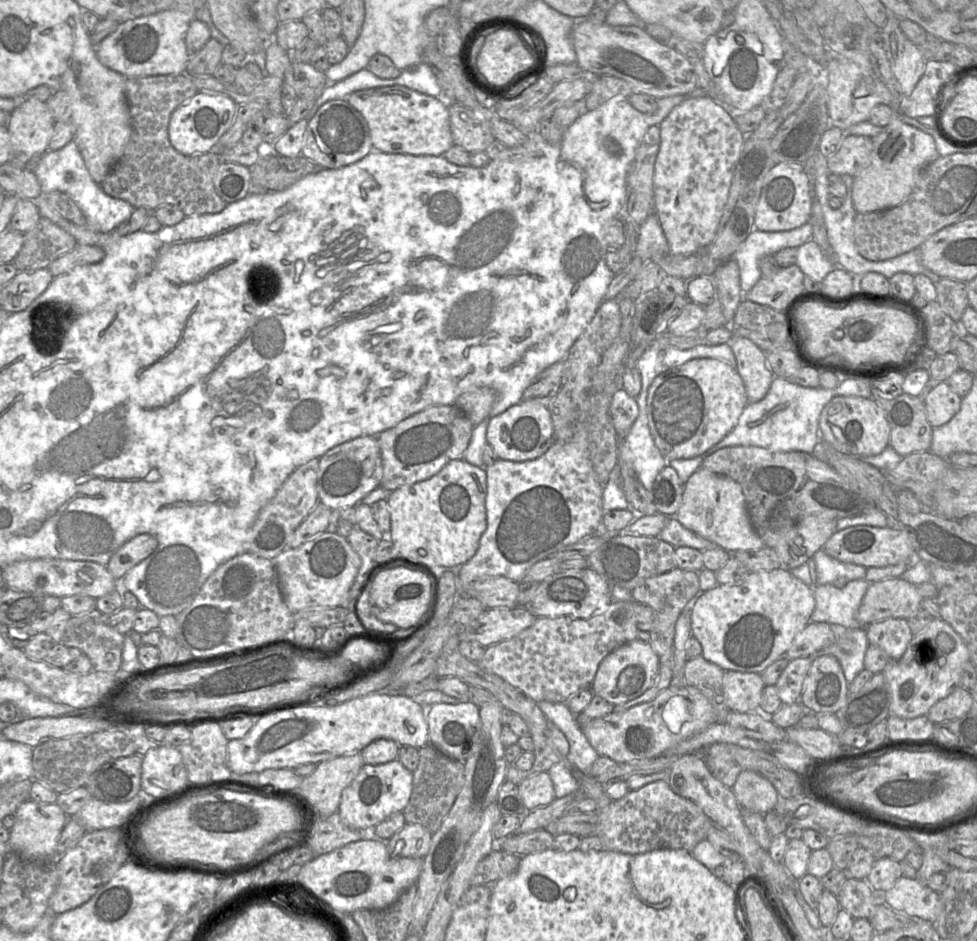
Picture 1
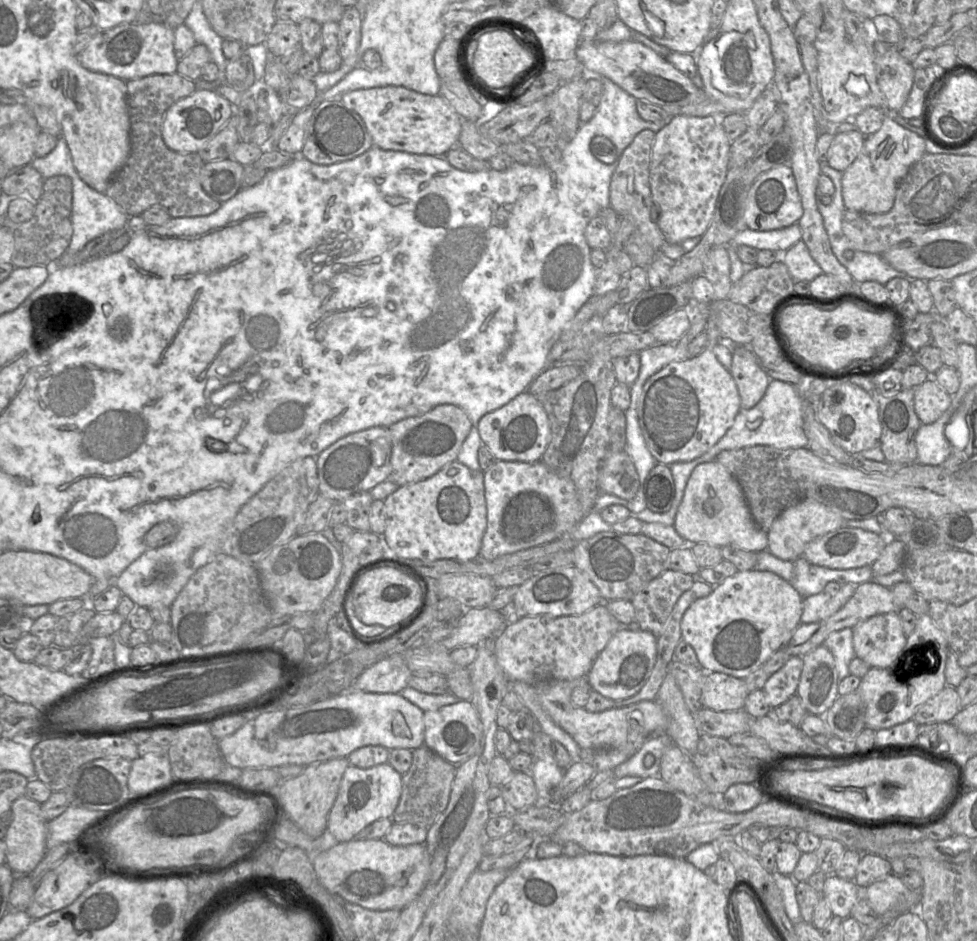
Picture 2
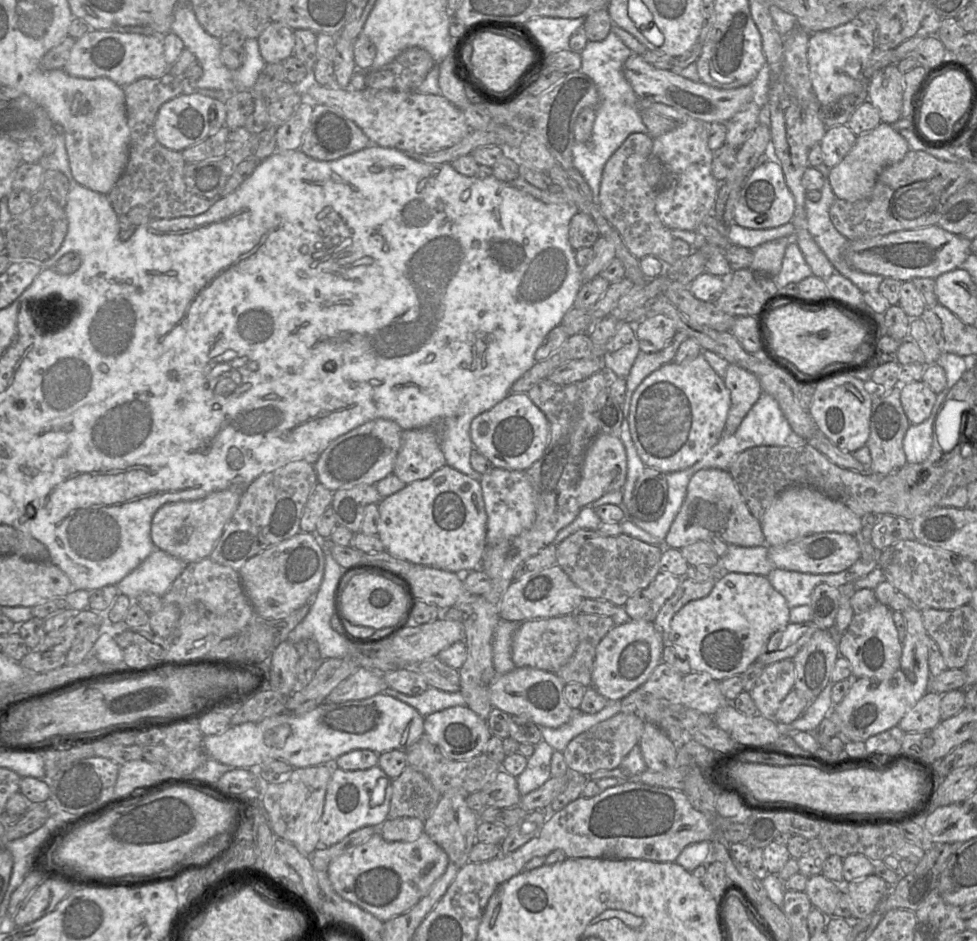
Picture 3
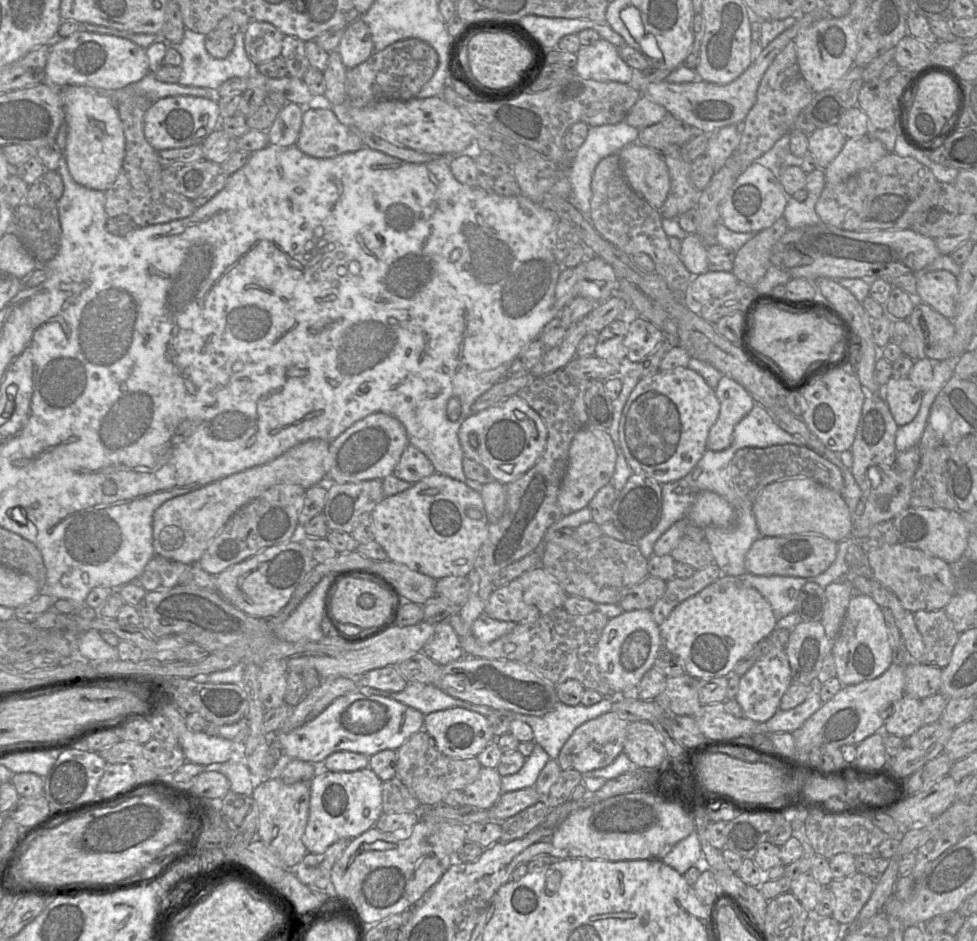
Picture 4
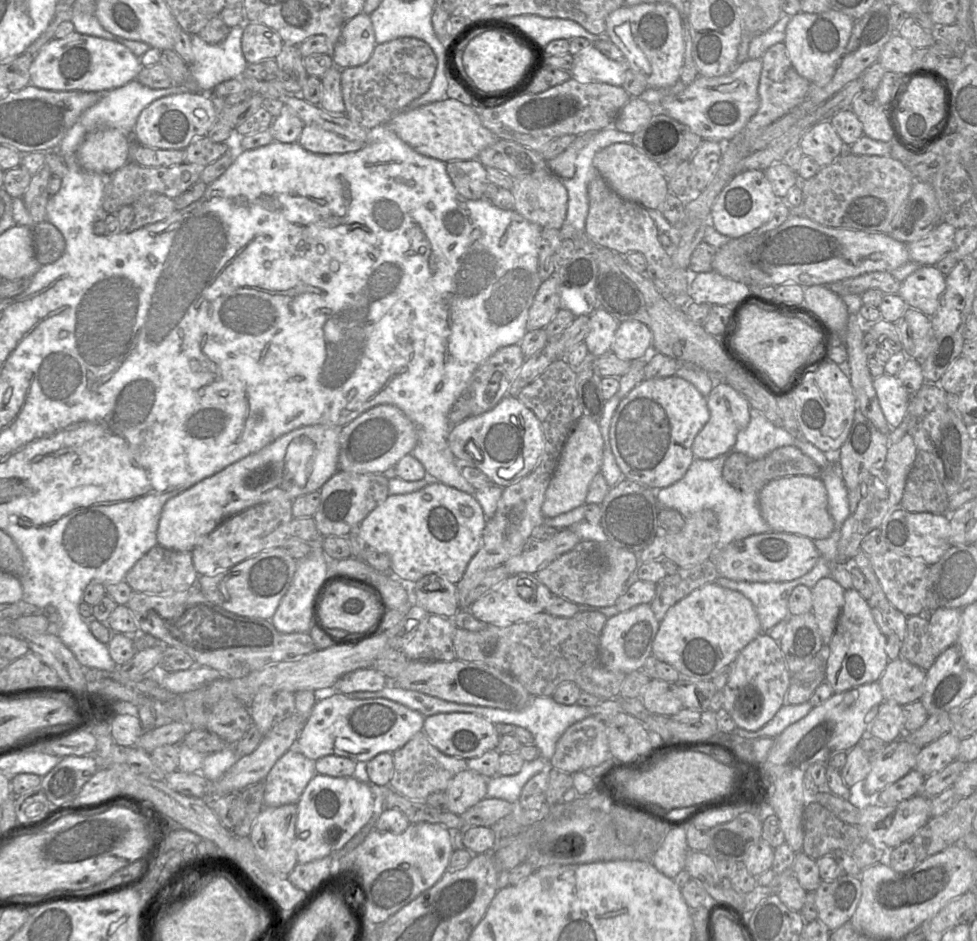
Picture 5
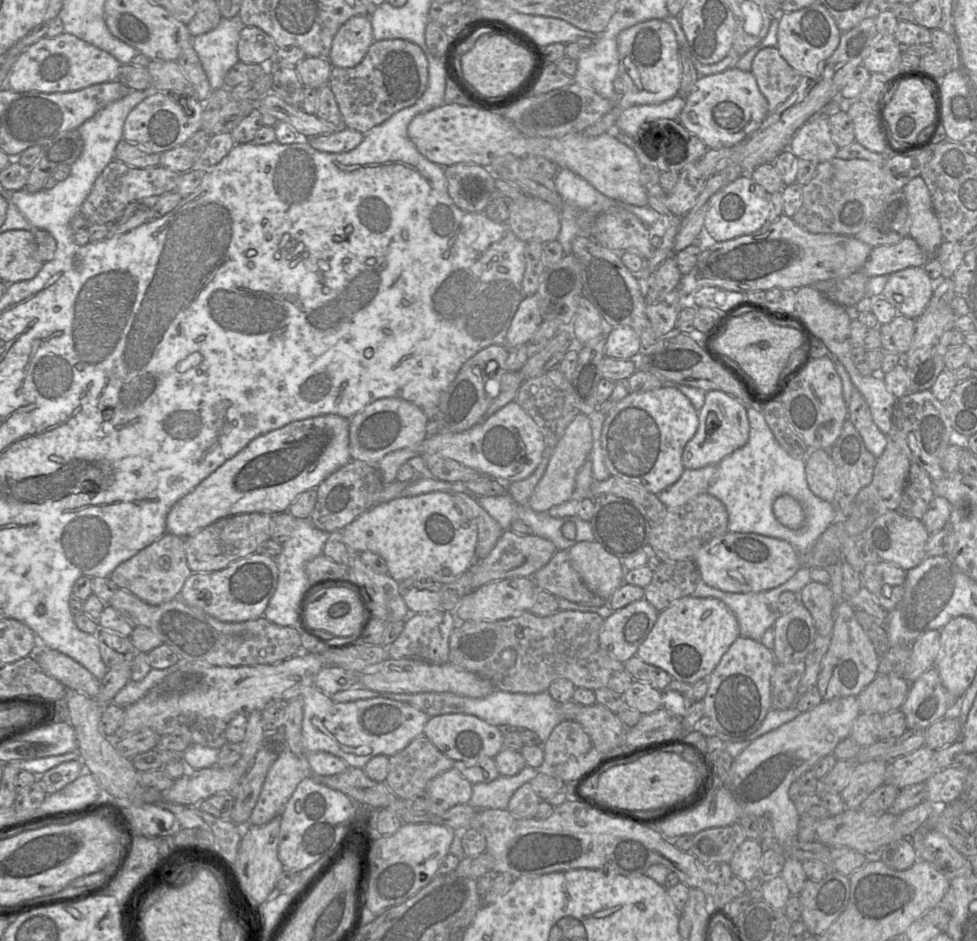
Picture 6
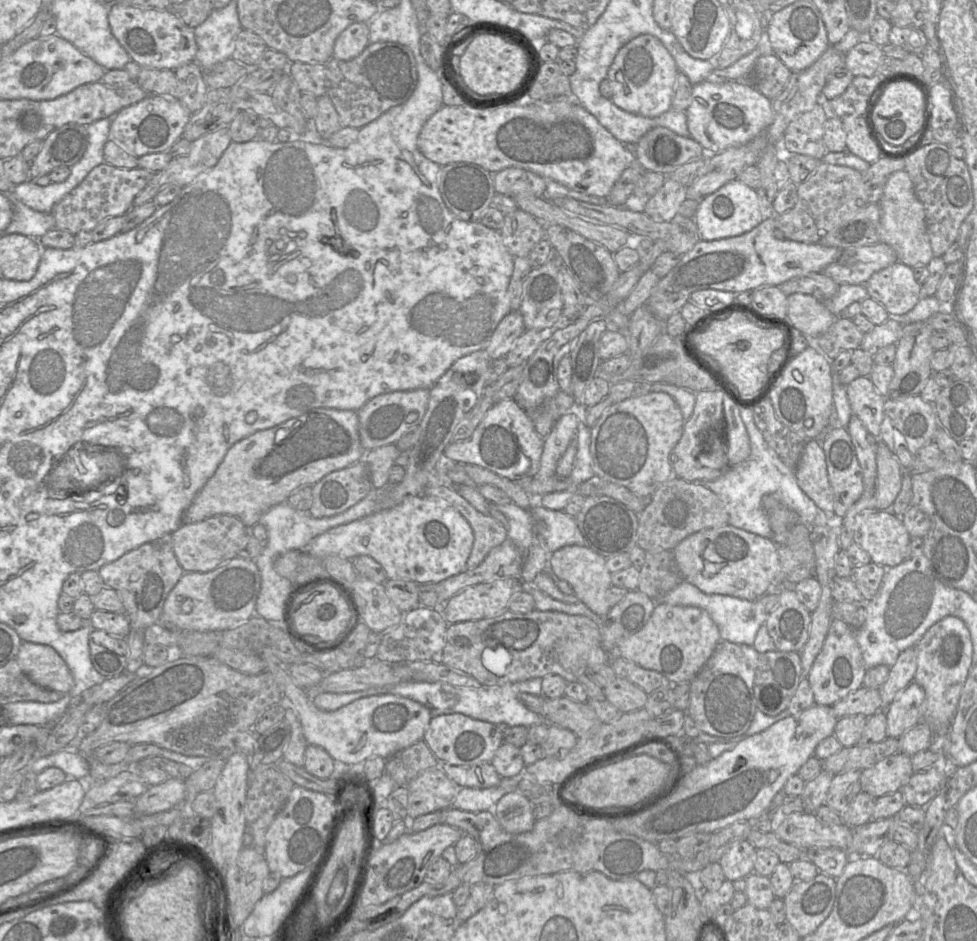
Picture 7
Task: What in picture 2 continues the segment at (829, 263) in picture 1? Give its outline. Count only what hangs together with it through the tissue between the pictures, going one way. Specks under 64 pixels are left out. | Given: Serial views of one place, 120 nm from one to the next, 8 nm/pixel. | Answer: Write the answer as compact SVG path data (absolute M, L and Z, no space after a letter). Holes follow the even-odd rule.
M802 240L783 252L782 262L787 266L789 274L795 282L801 280L810 282L823 273Z

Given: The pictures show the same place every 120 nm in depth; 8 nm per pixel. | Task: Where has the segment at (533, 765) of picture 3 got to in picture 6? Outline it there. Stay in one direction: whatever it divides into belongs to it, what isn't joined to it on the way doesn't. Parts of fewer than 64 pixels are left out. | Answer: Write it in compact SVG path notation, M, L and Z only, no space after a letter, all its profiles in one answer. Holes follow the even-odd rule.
M525 766L514 776L500 775L488 783L472 784L472 795L467 804L476 810L506 809L515 791L537 773L538 769Z

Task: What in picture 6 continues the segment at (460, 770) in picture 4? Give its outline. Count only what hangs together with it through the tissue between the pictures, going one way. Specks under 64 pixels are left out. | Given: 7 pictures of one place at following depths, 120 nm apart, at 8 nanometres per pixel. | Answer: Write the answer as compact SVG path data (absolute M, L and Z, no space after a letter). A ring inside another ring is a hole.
M424 734L388 760L384 783L404 800L422 792L433 778L454 767L454 761L442 754Z

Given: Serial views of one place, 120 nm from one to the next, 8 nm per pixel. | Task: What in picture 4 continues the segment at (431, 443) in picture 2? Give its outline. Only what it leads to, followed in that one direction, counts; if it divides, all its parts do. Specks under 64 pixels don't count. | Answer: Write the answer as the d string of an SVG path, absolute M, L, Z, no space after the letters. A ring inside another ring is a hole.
M409 444L394 468L393 475L398 479L415 484L435 472L435 468L427 456Z

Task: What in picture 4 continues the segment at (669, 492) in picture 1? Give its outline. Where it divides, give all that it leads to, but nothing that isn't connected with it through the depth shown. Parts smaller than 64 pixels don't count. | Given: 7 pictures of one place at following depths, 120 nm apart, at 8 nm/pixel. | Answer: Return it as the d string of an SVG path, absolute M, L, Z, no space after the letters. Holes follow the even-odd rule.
M632 474L611 505L611 523L627 542L636 541L652 532L662 514L662 484Z

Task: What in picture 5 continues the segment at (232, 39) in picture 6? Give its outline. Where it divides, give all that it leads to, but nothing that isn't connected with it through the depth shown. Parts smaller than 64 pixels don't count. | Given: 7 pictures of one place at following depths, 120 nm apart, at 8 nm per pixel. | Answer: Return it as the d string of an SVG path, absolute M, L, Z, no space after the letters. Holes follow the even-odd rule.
M241 25L230 28L226 39L218 44L209 44L198 35L191 35L193 61L188 65L190 74L200 92L212 92L219 83L241 76L248 64L241 48L244 28Z

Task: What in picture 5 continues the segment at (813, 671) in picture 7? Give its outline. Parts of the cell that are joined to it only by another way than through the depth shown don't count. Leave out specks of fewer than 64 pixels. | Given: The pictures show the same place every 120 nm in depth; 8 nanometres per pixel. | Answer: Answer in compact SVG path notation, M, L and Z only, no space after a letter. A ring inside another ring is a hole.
M854 588L845 590L844 606L828 646L830 653L826 664L825 681L830 684L834 694L878 681L890 662L885 651L886 638L872 616L871 607L867 600Z

